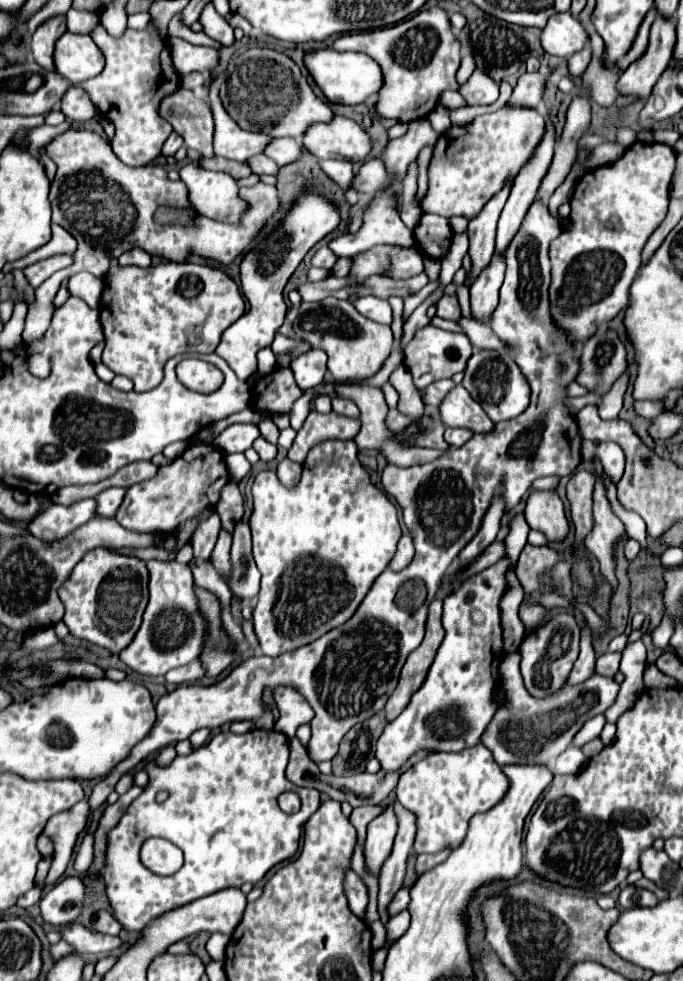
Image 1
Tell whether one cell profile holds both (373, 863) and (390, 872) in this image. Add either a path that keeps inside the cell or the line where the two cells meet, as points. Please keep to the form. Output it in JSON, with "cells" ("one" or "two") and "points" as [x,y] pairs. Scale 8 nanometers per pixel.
{"cells":"two","points":[[378,876],[384,860],[387,860],[387,857],[391,854],[399,828],[394,801]]}

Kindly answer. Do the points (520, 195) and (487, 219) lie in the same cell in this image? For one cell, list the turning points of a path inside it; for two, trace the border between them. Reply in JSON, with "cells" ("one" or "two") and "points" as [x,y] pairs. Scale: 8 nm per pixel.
{"cells":"two","points":[[495,252],[496,228],[502,210],[505,208],[507,199],[509,198],[512,189],[512,184],[514,184],[513,179]]}

